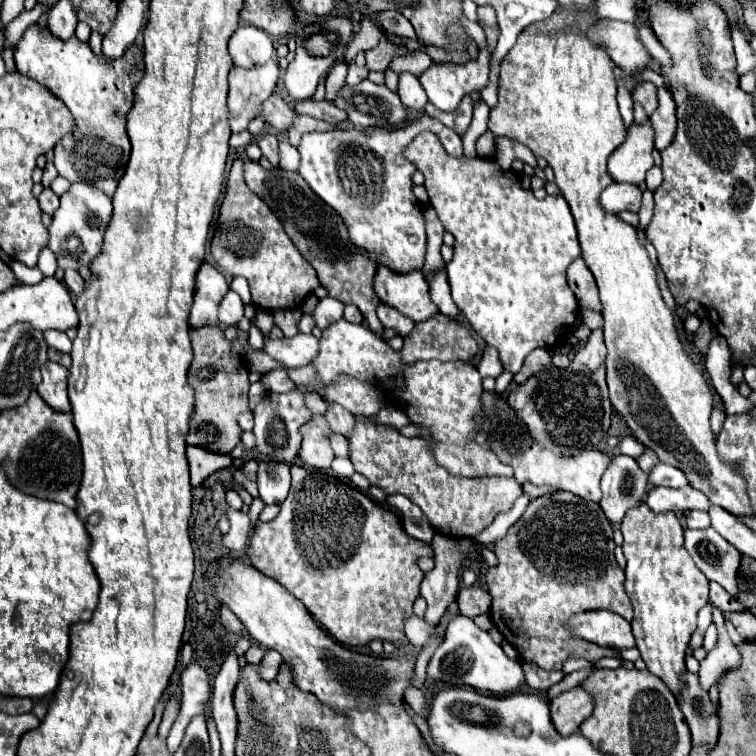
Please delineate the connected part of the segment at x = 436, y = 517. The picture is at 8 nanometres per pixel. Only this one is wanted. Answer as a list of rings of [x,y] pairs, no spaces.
[[[356,417],[354,427],[346,437],[354,469],[364,475],[370,485],[380,487],[386,495],[406,495],[414,505],[422,509],[432,529],[444,537],[462,539],[480,535],[480,531],[484,531],[498,513],[508,511],[508,507],[512,507],[512,503],[522,495],[522,489],[514,479],[470,479],[450,475],[442,465],[438,465],[426,439],[408,439],[400,435],[398,429],[384,425],[378,419]]]

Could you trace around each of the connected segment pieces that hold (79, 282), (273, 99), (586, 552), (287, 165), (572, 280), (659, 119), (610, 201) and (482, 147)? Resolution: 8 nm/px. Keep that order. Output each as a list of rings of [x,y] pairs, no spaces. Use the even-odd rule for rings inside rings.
[[[68,269],[68,271],[66,271],[64,283],[66,283],[68,291],[70,291],[70,293],[74,293],[74,295],[78,295],[78,291],[80,291],[80,289],[84,289],[84,279],[82,279],[82,277],[80,277],[80,273],[78,273],[78,271],[74,271],[74,269]]]
[[[272,93],[264,101],[264,111],[258,117],[264,119],[264,123],[274,127],[276,131],[286,131],[292,125],[296,113],[284,103],[284,99],[278,93]]]
[[[556,491],[552,495],[542,495],[538,499],[532,499],[524,515],[520,517],[520,523],[516,523],[516,527],[512,527],[512,531],[504,539],[496,541],[494,553],[498,557],[498,563],[490,567],[486,573],[488,591],[492,595],[490,617],[496,629],[504,635],[504,639],[518,649],[522,661],[534,661],[542,669],[550,671],[550,669],[562,669],[562,663],[568,657],[584,657],[590,663],[602,657],[621,658],[616,649],[603,648],[576,639],[572,635],[566,635],[564,631],[564,623],[568,621],[568,617],[580,611],[606,609],[622,615],[628,621],[632,621],[634,615],[630,597],[624,591],[624,571],[618,567],[614,559],[612,527],[598,503],[584,501],[564,491]]]
[[[280,141],[280,167],[286,171],[296,171],[298,163],[300,163],[300,155],[298,149],[294,145],[290,145],[288,141]]]
[[[578,257],[568,267],[568,285],[574,291],[580,307],[600,311],[600,299],[598,299],[598,291],[596,291],[596,281],[592,279],[592,271],[586,267],[582,257]]]
[[[658,87],[658,109],[652,113],[650,123],[654,127],[654,145],[658,151],[666,149],[676,133],[676,105],[672,93],[666,87]]]
[[[612,183],[608,185],[600,195],[600,205],[608,213],[620,213],[624,209],[638,211],[642,201],[642,191],[636,185],[624,185],[624,183]]]
[[[486,131],[478,141],[476,141],[476,151],[478,157],[492,157],[494,155],[494,135],[490,131]]]

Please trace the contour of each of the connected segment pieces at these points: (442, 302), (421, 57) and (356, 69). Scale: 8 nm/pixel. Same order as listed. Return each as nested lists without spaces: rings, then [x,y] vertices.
[[[438,271],[434,275],[428,275],[428,283],[430,283],[430,297],[438,305],[440,313],[444,313],[448,317],[458,317],[460,311],[458,311],[458,307],[454,305],[452,297],[450,297],[450,287],[448,287],[446,273]]]
[[[414,51],[410,55],[402,55],[402,57],[394,57],[390,63],[390,69],[400,75],[400,73],[412,73],[416,77],[420,77],[420,73],[424,69],[428,69],[432,65],[432,59],[422,53],[422,51]]]
[[[350,63],[346,83],[348,83],[348,85],[356,85],[356,83],[360,83],[360,81],[364,81],[364,79],[368,79],[368,67],[366,67],[366,65],[360,67],[360,65],[356,65],[356,63]]]

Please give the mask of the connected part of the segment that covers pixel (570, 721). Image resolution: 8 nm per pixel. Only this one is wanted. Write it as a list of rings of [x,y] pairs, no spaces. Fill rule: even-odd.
[[[580,685],[560,693],[550,701],[552,723],[562,735],[576,733],[582,721],[592,715],[592,711],[594,711],[594,697]]]

